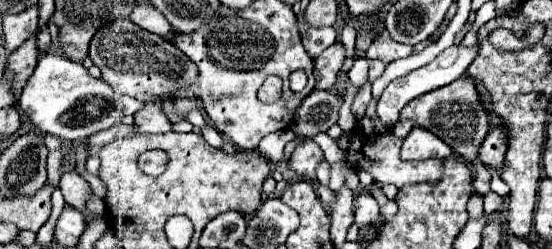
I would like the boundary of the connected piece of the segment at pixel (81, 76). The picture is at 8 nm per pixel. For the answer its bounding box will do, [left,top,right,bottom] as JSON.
[19,53,143,141]

